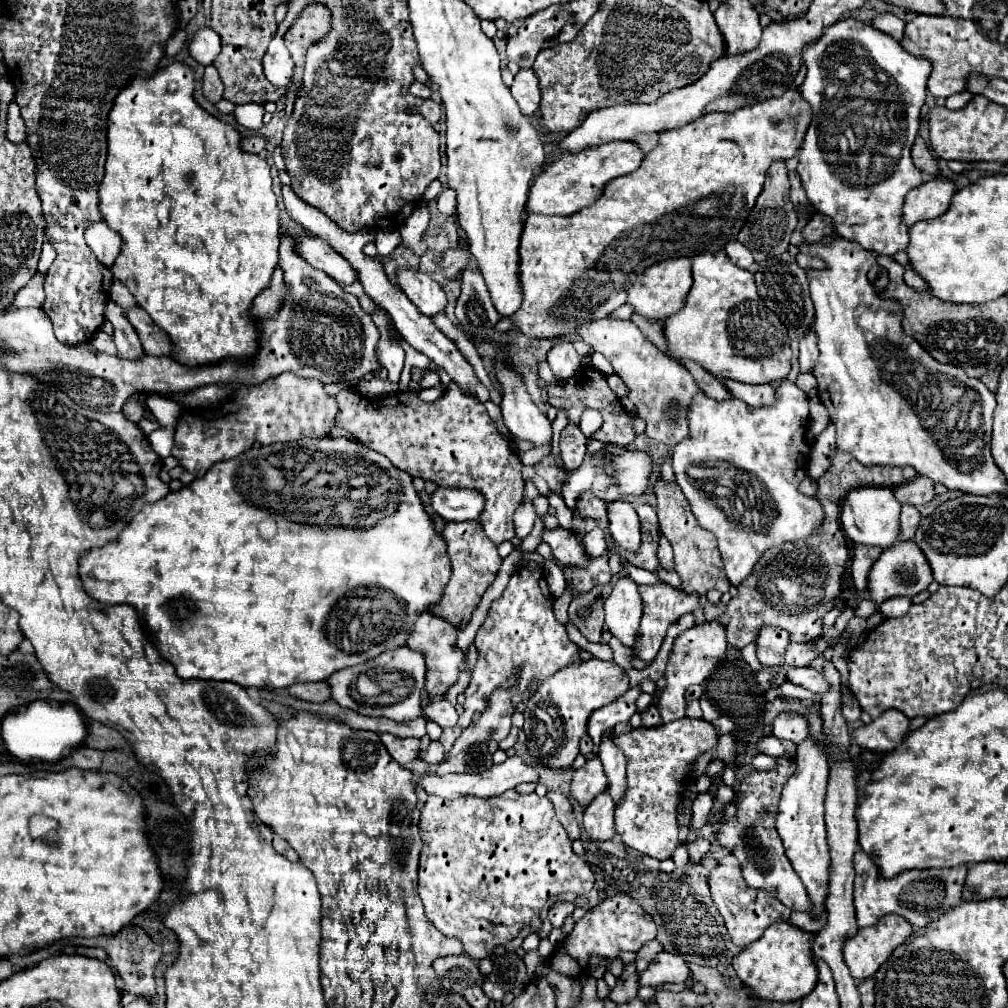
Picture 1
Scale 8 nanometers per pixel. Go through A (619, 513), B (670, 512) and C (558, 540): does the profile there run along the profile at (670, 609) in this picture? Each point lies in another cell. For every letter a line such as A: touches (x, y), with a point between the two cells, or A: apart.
A: apart
B: touches (690, 592)
C: apart

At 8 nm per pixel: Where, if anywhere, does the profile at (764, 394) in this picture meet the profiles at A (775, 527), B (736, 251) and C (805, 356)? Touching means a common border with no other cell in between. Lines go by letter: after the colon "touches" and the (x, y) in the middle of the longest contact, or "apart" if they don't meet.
A: touches (755, 406)
B: apart
C: apart

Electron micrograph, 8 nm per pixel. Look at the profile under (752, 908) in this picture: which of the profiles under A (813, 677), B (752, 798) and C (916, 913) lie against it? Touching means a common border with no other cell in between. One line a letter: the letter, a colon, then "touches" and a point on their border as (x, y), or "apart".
A: apart
B: touches (755, 888)
C: apart

